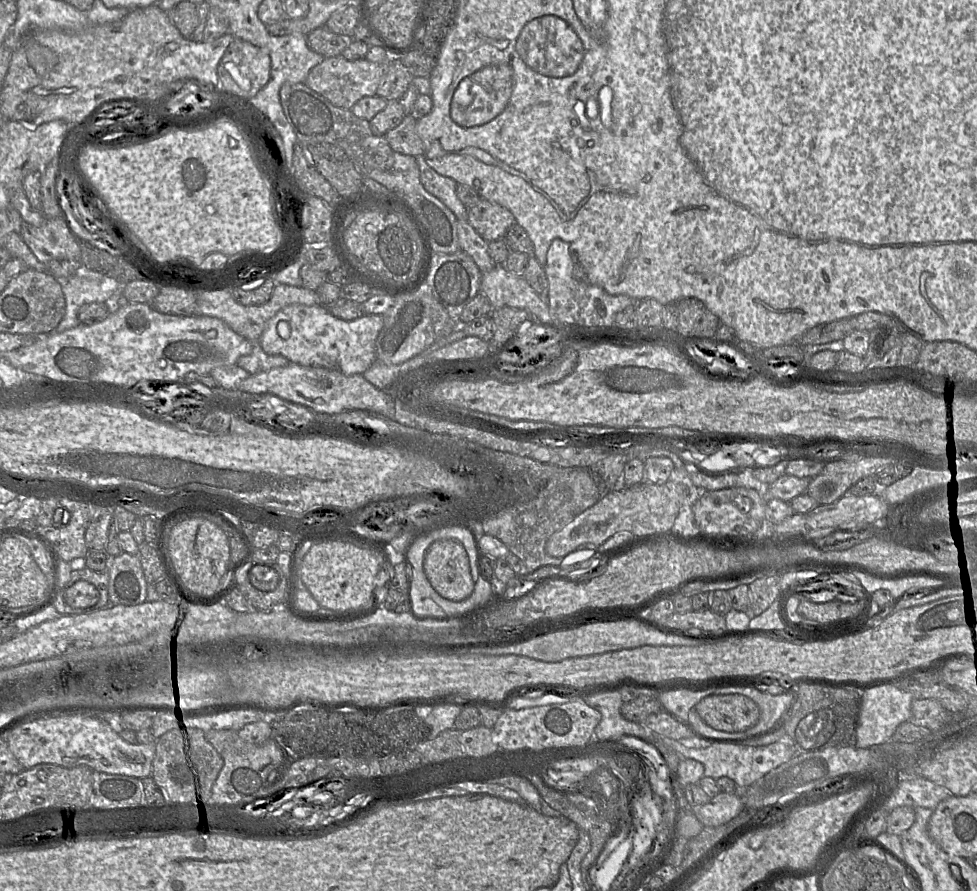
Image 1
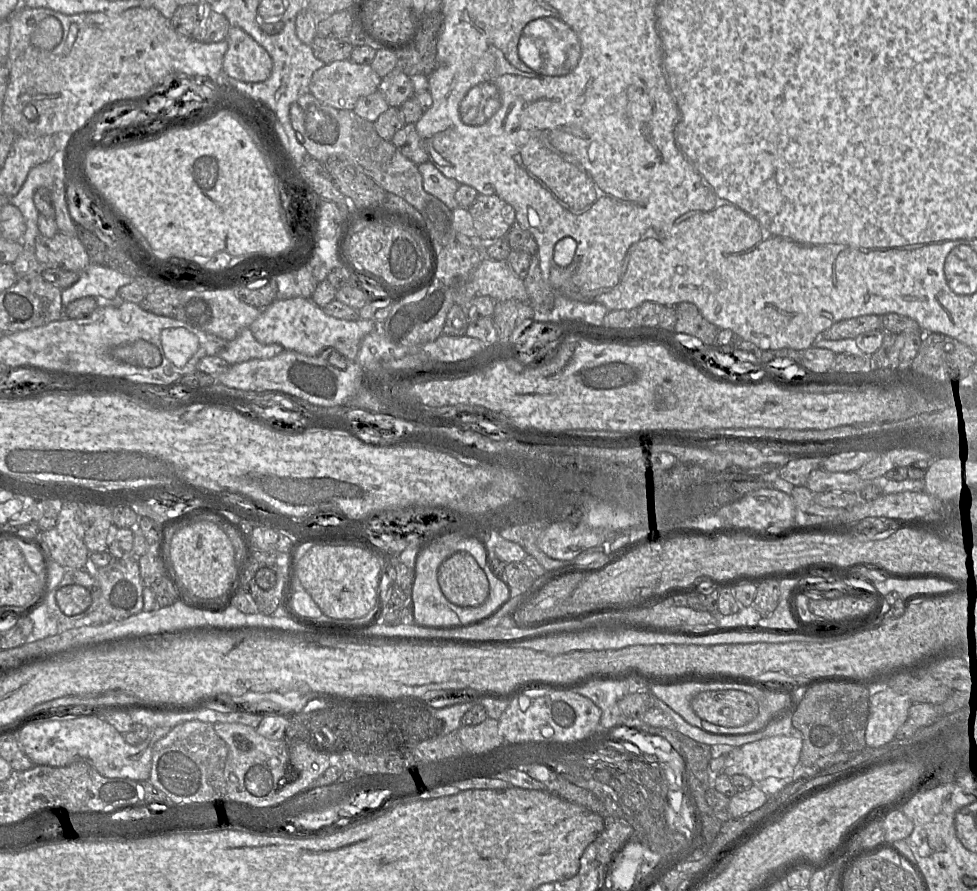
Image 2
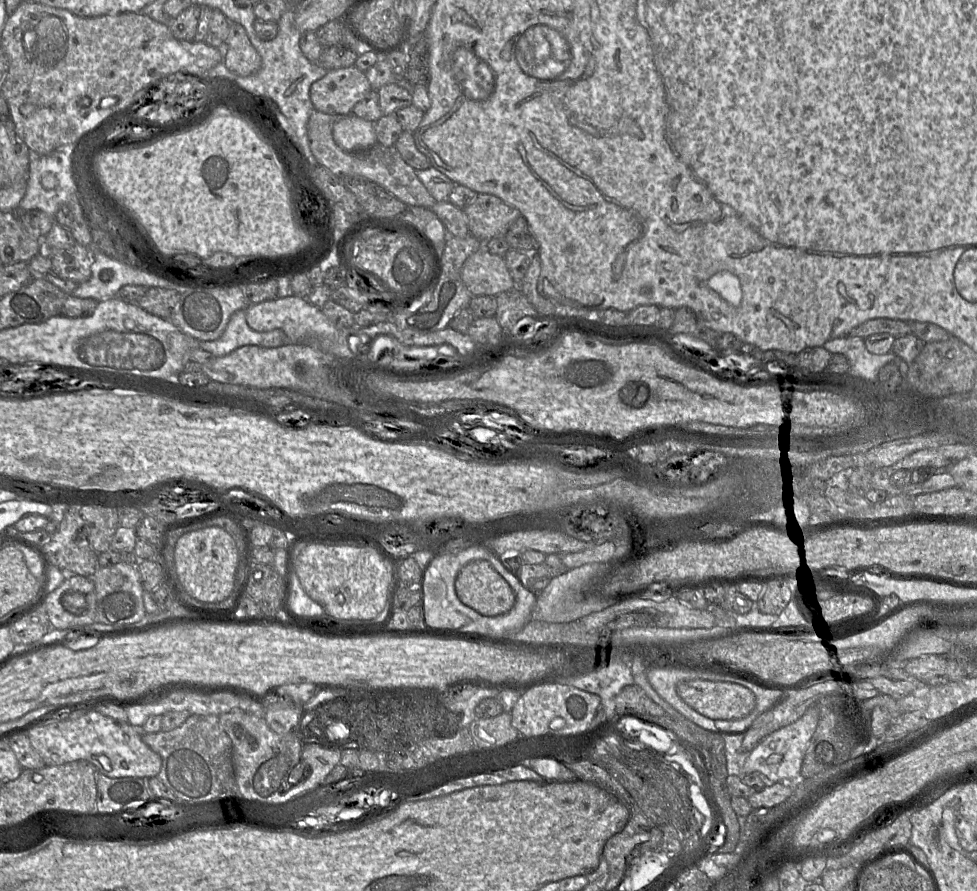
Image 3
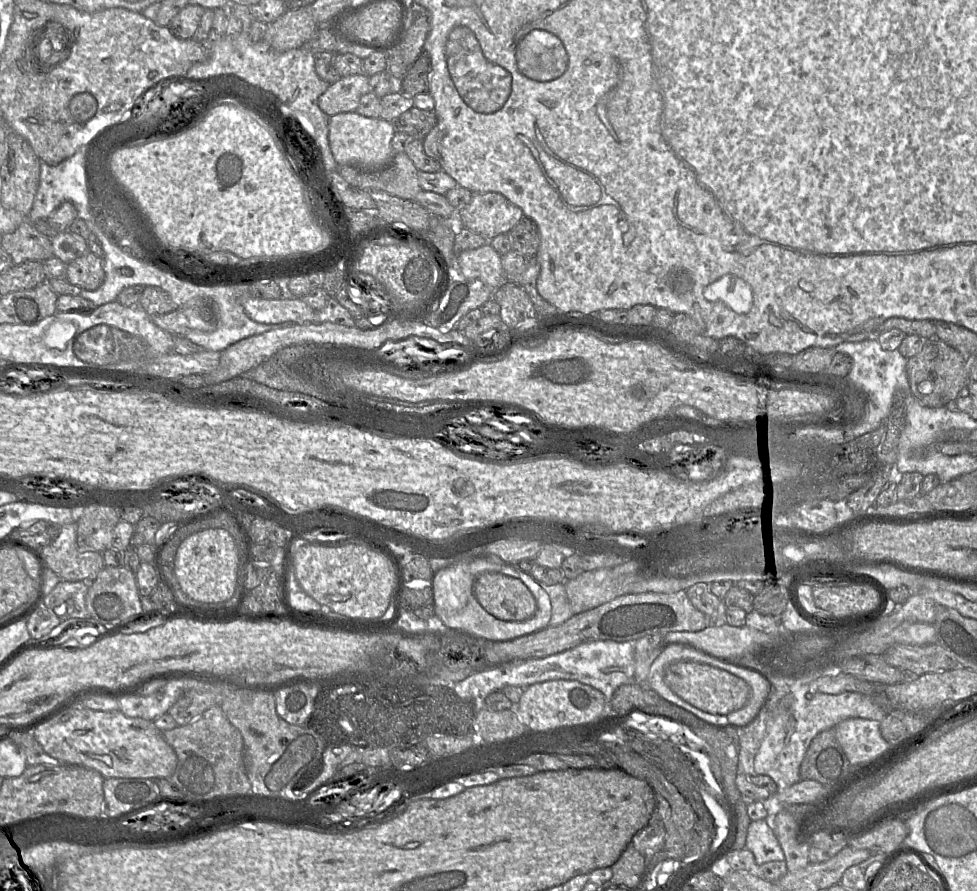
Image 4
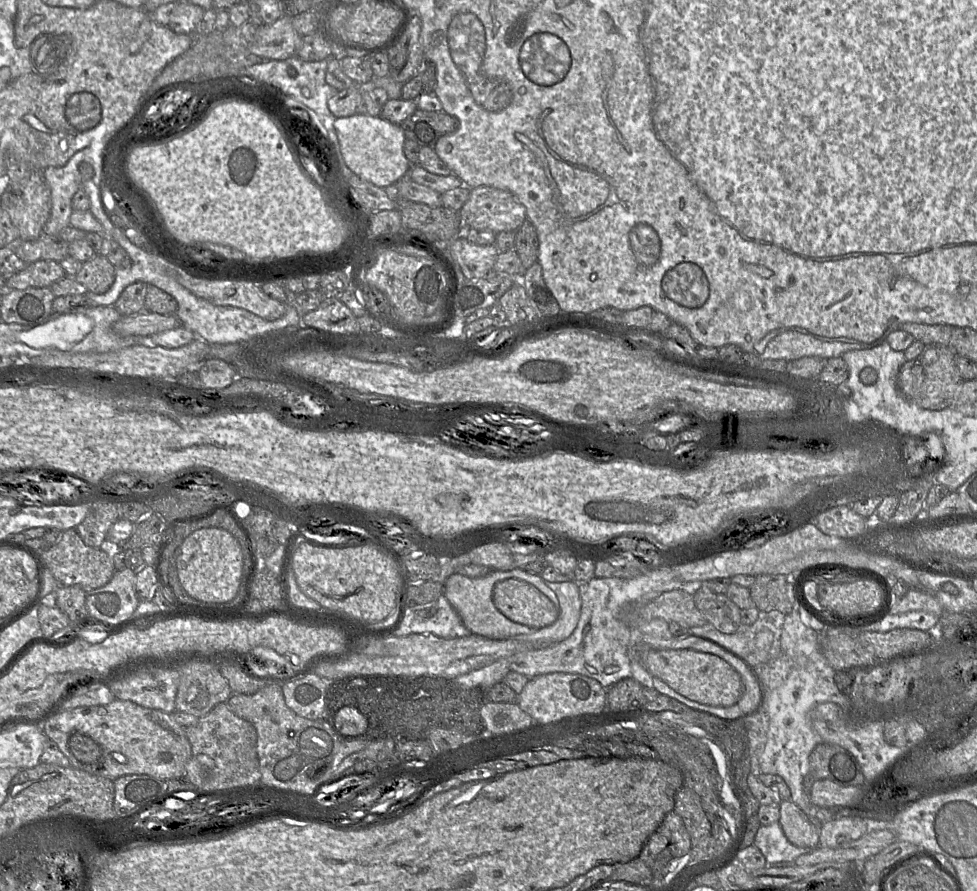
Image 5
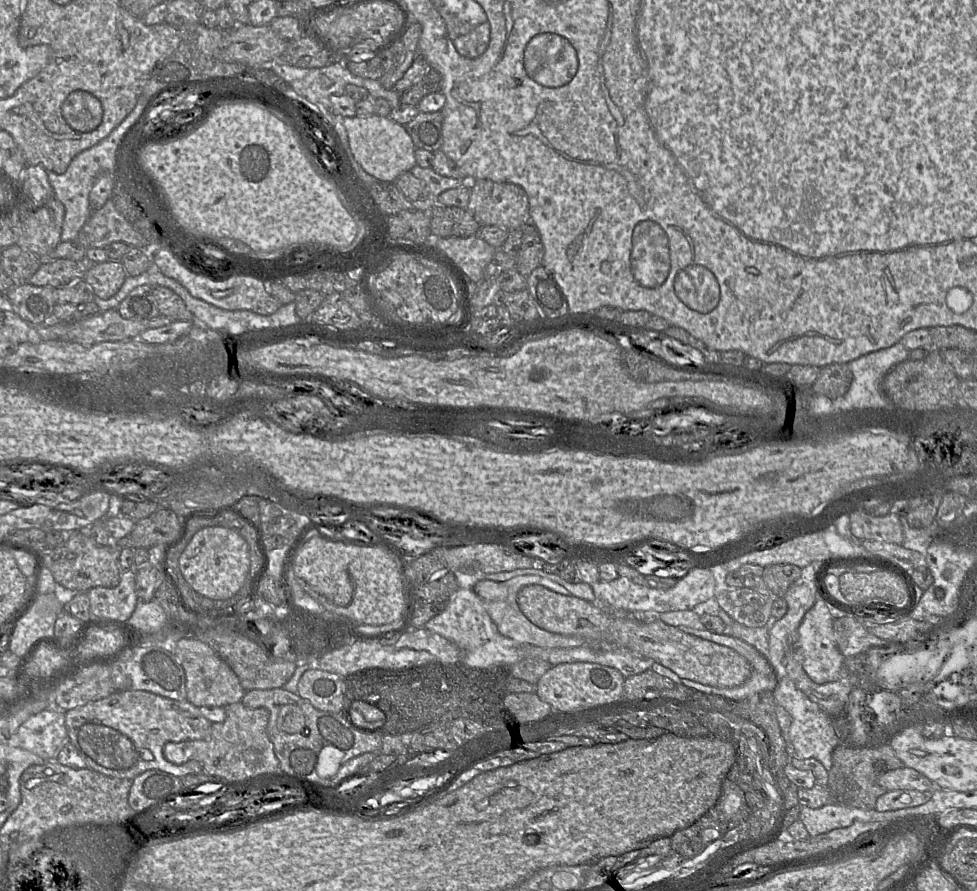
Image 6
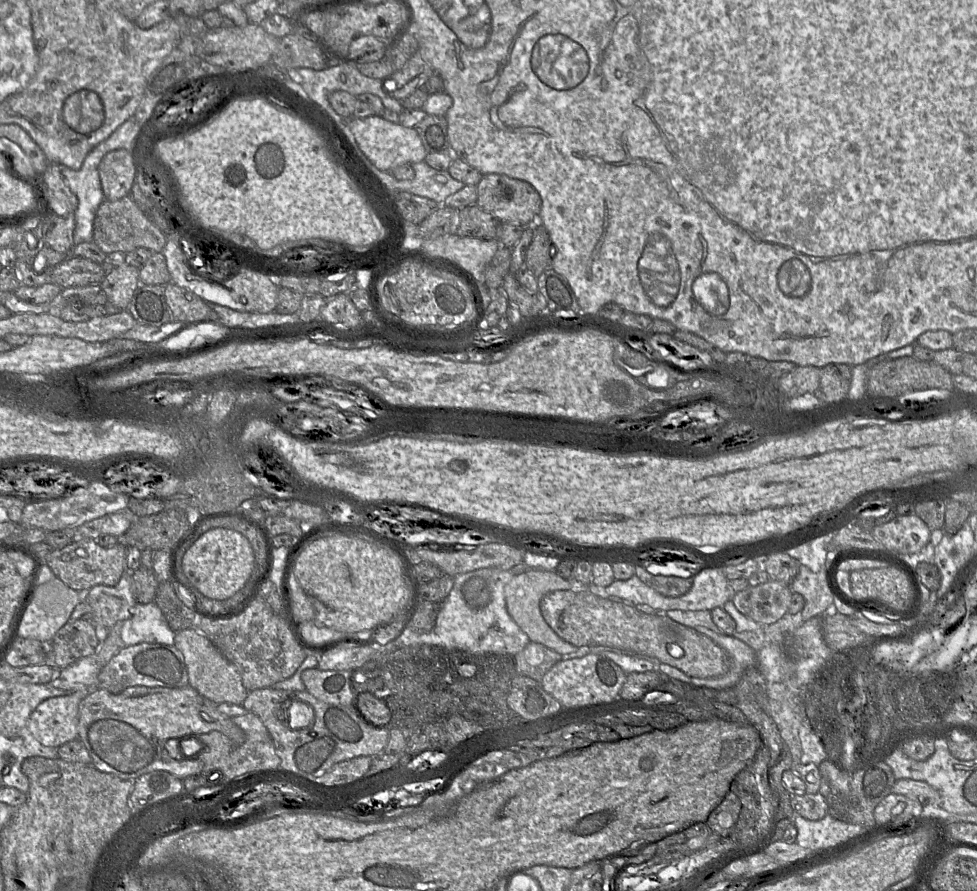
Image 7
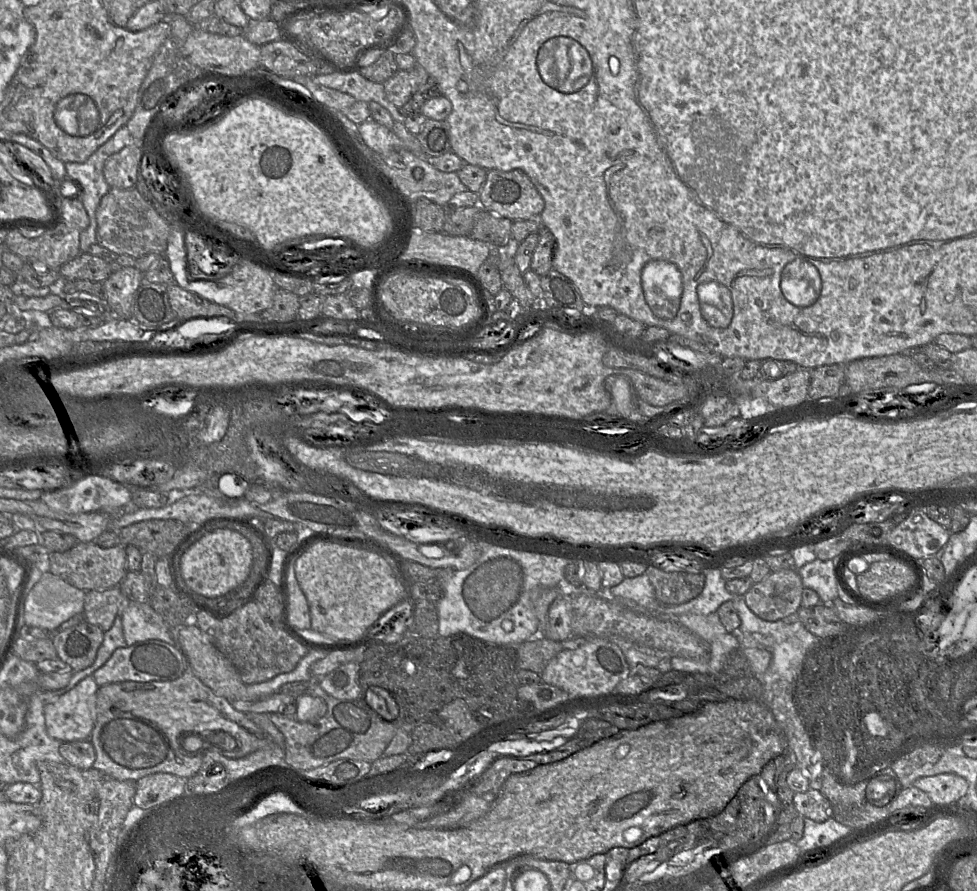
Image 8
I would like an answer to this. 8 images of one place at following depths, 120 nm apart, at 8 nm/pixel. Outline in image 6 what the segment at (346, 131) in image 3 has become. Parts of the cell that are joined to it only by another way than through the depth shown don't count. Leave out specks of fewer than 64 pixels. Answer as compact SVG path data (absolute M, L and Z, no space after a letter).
M373 114L371 116L345 117L350 151L361 168L374 178L383 182L394 182L402 173L411 171L417 165L415 146L404 125L390 117Z

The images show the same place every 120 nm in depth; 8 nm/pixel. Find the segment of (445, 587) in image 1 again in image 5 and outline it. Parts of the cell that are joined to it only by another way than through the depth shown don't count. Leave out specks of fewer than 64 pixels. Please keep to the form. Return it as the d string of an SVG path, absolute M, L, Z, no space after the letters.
M506 579L493 588L493 604L509 620L541 629L559 617L555 606L535 586L519 579Z

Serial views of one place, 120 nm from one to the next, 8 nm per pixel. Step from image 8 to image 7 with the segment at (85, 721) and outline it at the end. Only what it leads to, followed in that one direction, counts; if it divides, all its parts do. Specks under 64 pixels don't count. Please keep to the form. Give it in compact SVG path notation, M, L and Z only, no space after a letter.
M71 691L69 695L52 697L41 702L28 720L28 728L32 735L42 745L55 748L78 739L79 704L90 691Z

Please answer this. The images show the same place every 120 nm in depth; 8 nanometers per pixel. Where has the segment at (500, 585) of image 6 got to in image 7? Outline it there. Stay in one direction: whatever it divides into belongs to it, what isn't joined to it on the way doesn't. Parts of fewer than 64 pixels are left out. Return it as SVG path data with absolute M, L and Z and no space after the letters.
M530 569L515 575L504 587L506 609L512 620L529 637L531 642L540 643L561 655L575 652L578 647L560 638L546 623L540 612L540 600L548 592L554 590L571 590L574 586L580 586L583 590L584 583L575 580L567 580L559 576L555 571L543 569Z

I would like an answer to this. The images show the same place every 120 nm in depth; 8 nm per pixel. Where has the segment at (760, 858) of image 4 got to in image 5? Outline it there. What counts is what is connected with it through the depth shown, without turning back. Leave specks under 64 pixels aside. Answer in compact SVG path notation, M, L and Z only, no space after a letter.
M778 822L761 825L753 845L762 852L768 865L779 862L794 863L797 857L810 851L790 843Z

